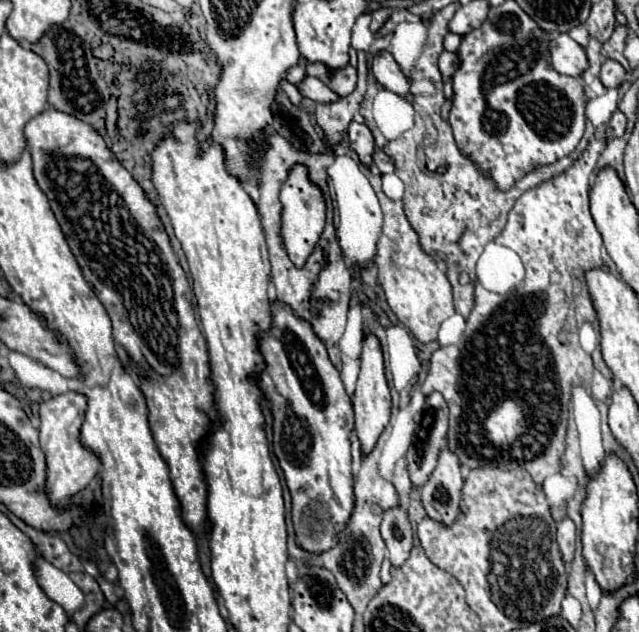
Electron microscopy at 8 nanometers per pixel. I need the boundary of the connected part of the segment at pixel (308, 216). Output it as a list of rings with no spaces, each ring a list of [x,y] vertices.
[[[293,166],[291,174],[287,178],[287,182],[281,188],[281,204],[283,204],[283,240],[285,240],[285,248],[289,252],[289,258],[297,264],[303,266],[307,256],[311,254],[313,246],[317,244],[323,226],[325,226],[325,202],[323,202],[323,194],[317,186],[313,186],[307,178],[307,170],[305,166]]]

